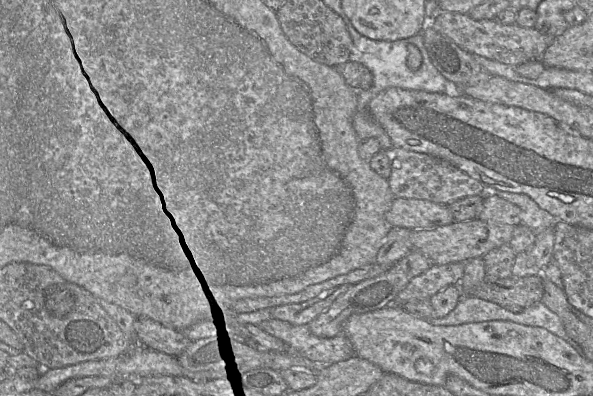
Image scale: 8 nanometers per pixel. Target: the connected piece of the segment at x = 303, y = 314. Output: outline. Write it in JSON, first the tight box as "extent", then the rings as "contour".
{"extent":[271,283,353,325],"contour":[[[353,283],[340,285],[305,302],[277,305],[271,308],[272,317],[294,325],[308,324],[327,310],[352,285]]]}

